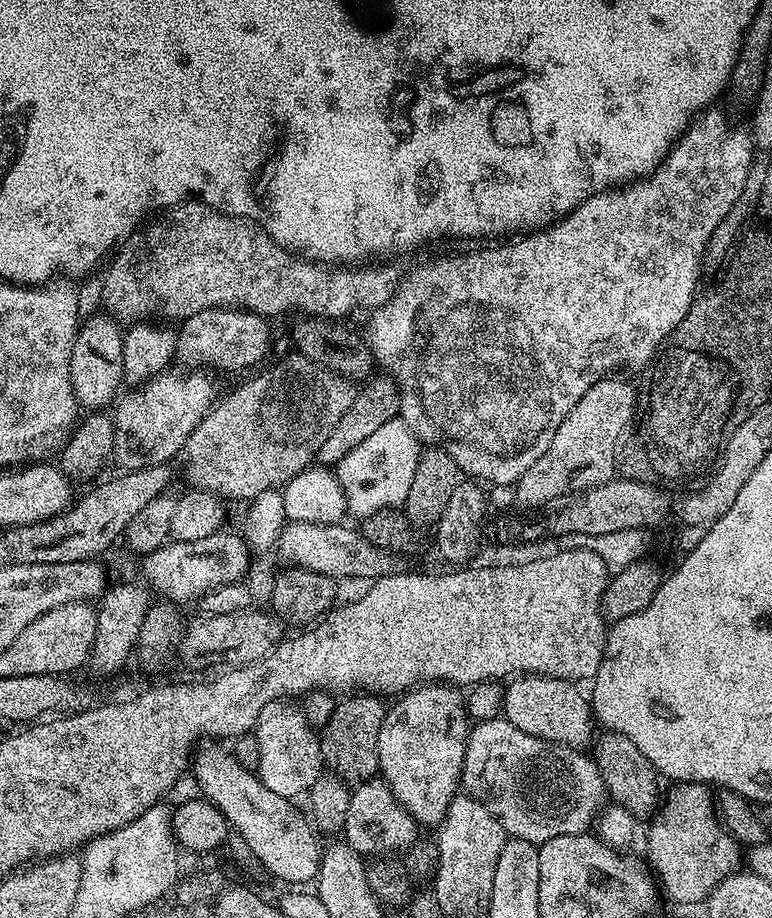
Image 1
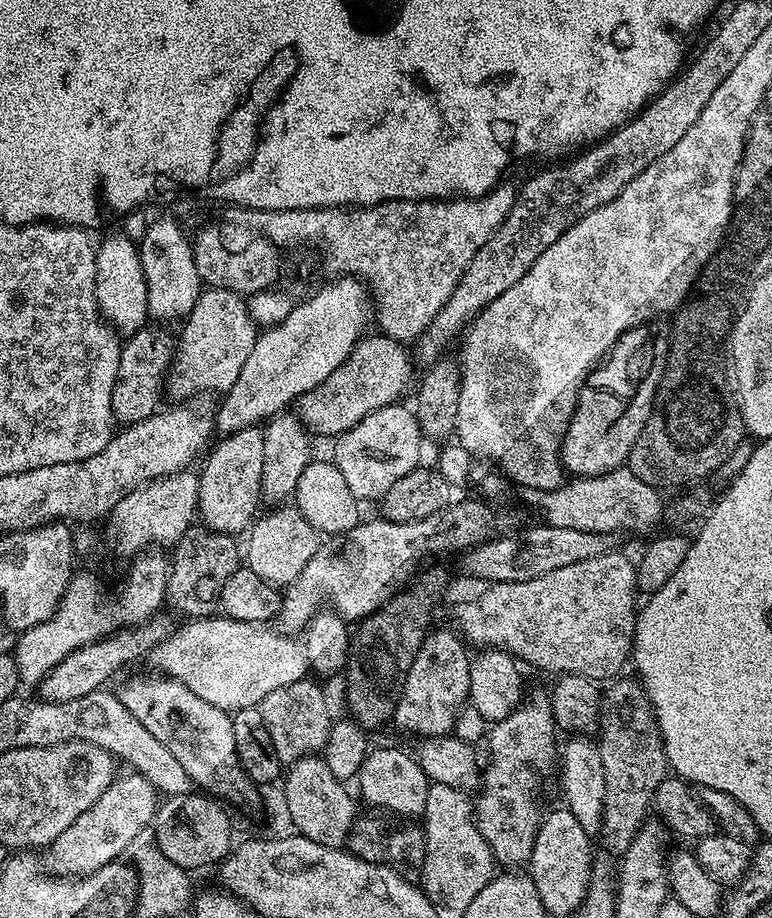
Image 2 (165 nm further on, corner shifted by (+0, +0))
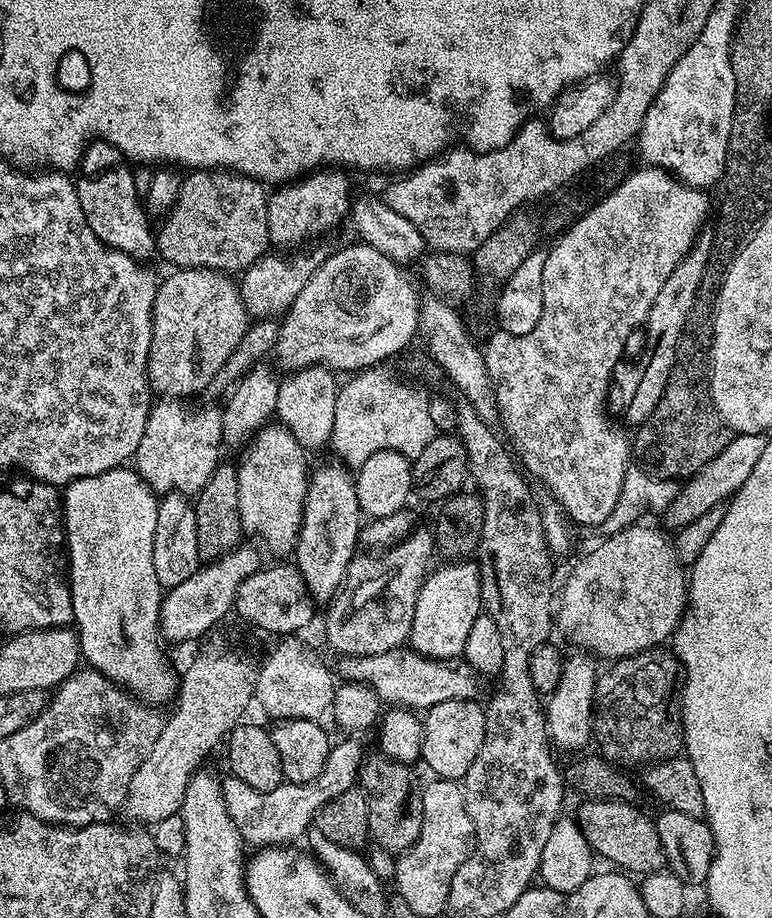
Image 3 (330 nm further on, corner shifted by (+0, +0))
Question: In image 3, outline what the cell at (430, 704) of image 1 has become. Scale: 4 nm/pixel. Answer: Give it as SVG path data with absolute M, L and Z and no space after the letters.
M468 560L441 563L441 568L434 567L424 577L424 583L417 594L417 606L414 608L413 626L409 632L410 647L415 652L429 656L431 660L455 660L463 657L466 637L474 626L474 618L482 615L480 603L480 565Z

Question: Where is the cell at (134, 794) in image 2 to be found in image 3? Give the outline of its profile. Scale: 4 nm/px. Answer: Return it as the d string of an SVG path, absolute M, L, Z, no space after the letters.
M216 640L208 644L188 664L188 669L182 672L178 680L178 691L174 697L176 709L167 713L162 734L158 734L158 742L154 742L154 750L146 754L146 762L138 766L134 778L130 782L128 797L124 799L123 815L128 815L129 821L140 826L155 826L162 818L170 818L179 813L182 798L186 794L186 786L190 786L190 778L201 771L204 759L212 750L219 746L228 733L245 719L244 711L253 707L256 694L257 661L252 661L244 652L231 648L228 644Z

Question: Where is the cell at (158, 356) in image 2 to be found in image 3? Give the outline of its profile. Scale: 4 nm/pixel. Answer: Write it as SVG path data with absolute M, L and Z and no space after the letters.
M176 268L159 281L154 310L148 355L148 383L160 398L192 398L208 387L213 387L216 375L226 366L230 354L246 334L250 317L242 302L239 283L229 273L215 272L209 268Z

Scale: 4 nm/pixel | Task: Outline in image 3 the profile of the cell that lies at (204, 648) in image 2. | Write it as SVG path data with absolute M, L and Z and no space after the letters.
M401 646L382 654L349 656L343 662L348 680L370 686L380 701L388 706L427 710L451 699L476 700L480 696L481 676L460 658L431 660L410 646Z

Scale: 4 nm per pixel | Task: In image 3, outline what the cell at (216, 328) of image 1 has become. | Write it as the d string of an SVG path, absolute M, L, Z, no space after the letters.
M325 166L307 176L279 185L268 198L268 239L273 245L304 246L315 236L332 232L349 219L349 173L339 166Z

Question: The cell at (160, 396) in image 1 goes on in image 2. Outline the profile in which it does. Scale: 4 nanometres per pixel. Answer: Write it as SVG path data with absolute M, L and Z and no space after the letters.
M205 287L182 327L166 377L167 395L169 392L173 401L188 402L212 394L208 392L228 392L238 382L238 374L242 374L242 365L250 358L258 335L258 326L248 313L247 299L229 288Z

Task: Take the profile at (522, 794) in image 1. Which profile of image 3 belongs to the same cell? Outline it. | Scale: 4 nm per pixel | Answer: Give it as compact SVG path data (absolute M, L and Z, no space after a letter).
M344 738L341 744L333 743L329 757L322 772L308 784L283 783L274 786L274 790L254 790L254 786L246 786L242 778L228 774L222 780L222 794L226 802L226 810L230 818L234 818L234 826L238 826L238 834L245 845L256 844L257 849L273 846L288 846L305 835L313 827L316 815L332 799L357 787L360 779L360 767L366 759L366 751L359 744L359 739Z

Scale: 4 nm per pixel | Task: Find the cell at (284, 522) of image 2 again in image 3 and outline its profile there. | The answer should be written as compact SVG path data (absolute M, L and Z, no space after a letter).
M269 422L248 441L243 452L244 457L236 464L238 514L242 526L249 537L257 536L259 543L276 555L273 557L287 557L284 556L287 552L289 555L296 550L308 493L310 463L304 457L306 450L283 424Z

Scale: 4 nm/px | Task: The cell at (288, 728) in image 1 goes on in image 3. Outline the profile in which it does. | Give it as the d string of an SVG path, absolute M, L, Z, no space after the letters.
M280 638L275 641L276 649L265 658L264 664L259 665L256 673L256 694L254 697L257 705L264 707L264 712L268 716L273 716L273 721L306 719L319 721L323 712L324 715L332 707L332 672L319 660L312 656L312 652L300 641L300 638Z

